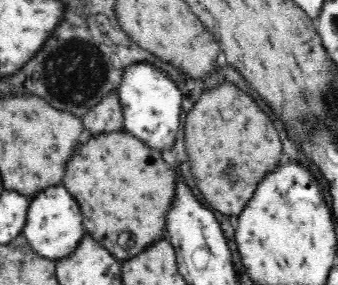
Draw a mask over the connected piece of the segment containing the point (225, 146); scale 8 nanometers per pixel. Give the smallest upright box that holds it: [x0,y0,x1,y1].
[182,85,282,218]

